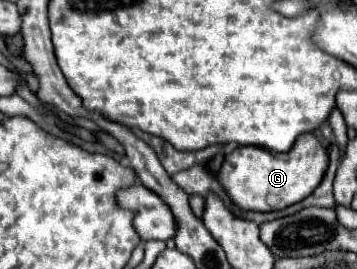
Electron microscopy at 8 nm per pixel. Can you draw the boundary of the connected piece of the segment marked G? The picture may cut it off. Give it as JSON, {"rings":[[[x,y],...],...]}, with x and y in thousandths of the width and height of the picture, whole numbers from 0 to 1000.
{"rings":[[[840,502],[824,554],[773,576],[734,546],[661,546],[622,606],[611,673],[644,747],[678,784],[784,784],[863,732],[908,658],[919,621],[919,561],[885,502]]]}

